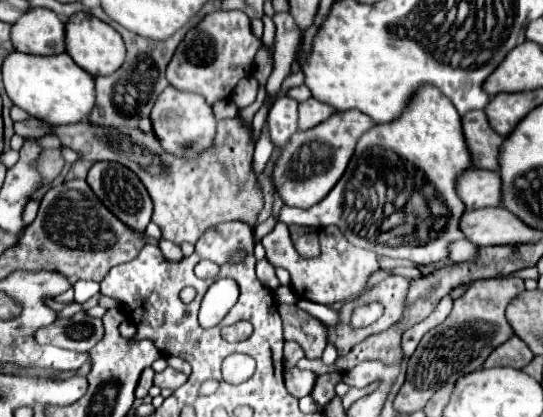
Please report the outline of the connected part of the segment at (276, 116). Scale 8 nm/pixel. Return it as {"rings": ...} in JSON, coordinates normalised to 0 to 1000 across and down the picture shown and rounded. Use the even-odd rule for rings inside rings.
{"rings":[[[512,233],[494,271],[494,319],[508,357],[519,362],[534,329],[549,314],[549,242]]]}

